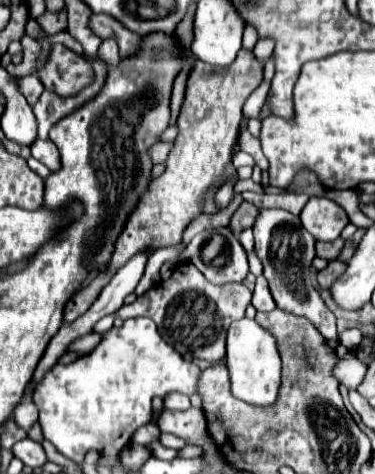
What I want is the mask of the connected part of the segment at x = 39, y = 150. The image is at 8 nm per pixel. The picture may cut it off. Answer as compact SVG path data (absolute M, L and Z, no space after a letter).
M37 139L37 141L33 141L31 143L31 155L37 159L37 161L41 161L43 165L47 165L51 171L55 171L55 169L59 169L59 151L57 151L57 147L55 147L55 143L53 141L43 141L43 139Z

